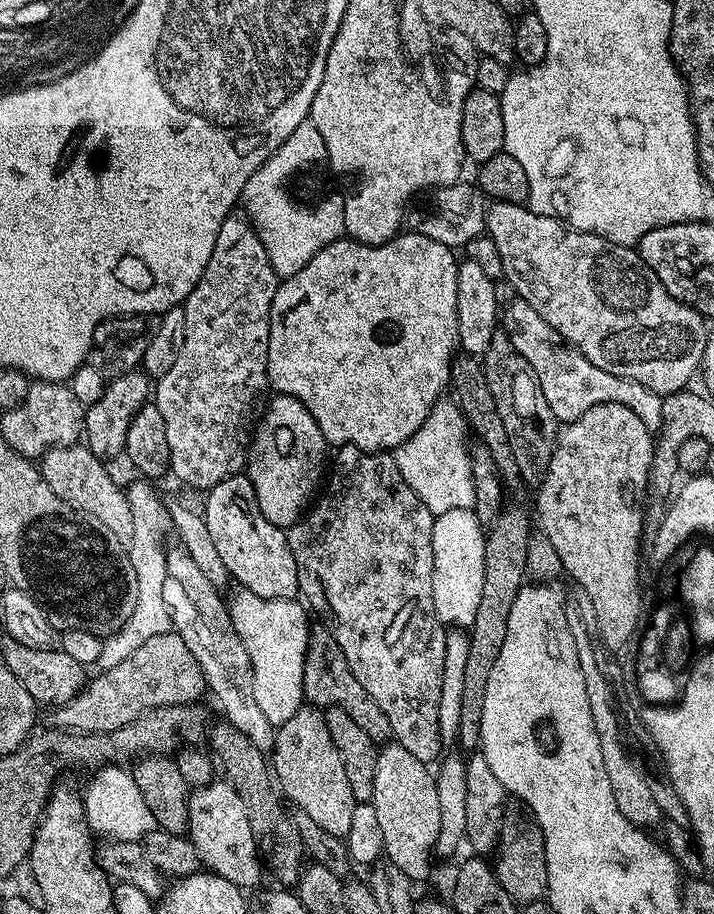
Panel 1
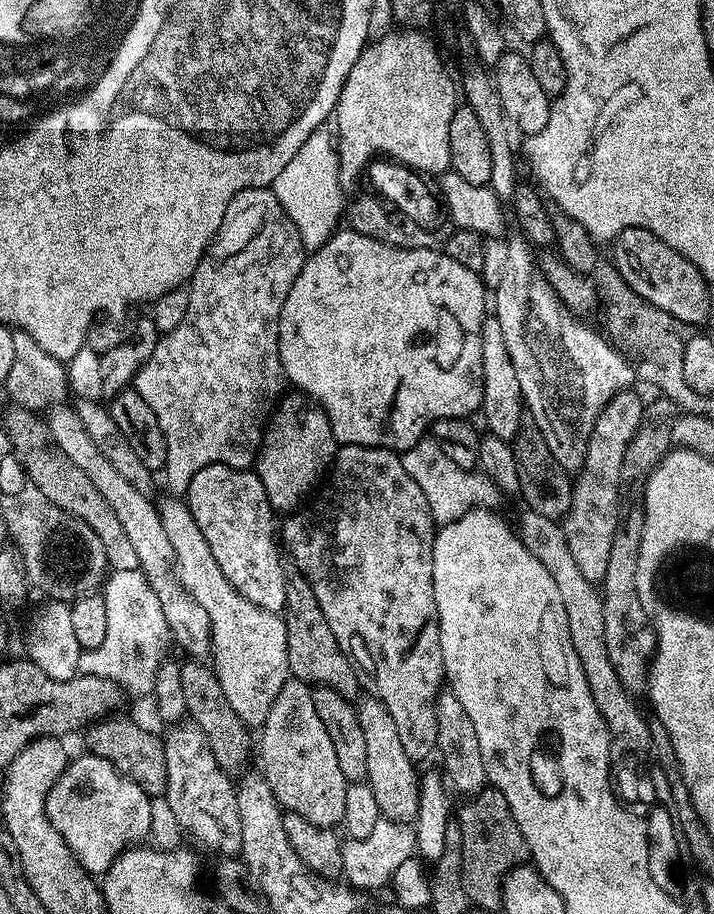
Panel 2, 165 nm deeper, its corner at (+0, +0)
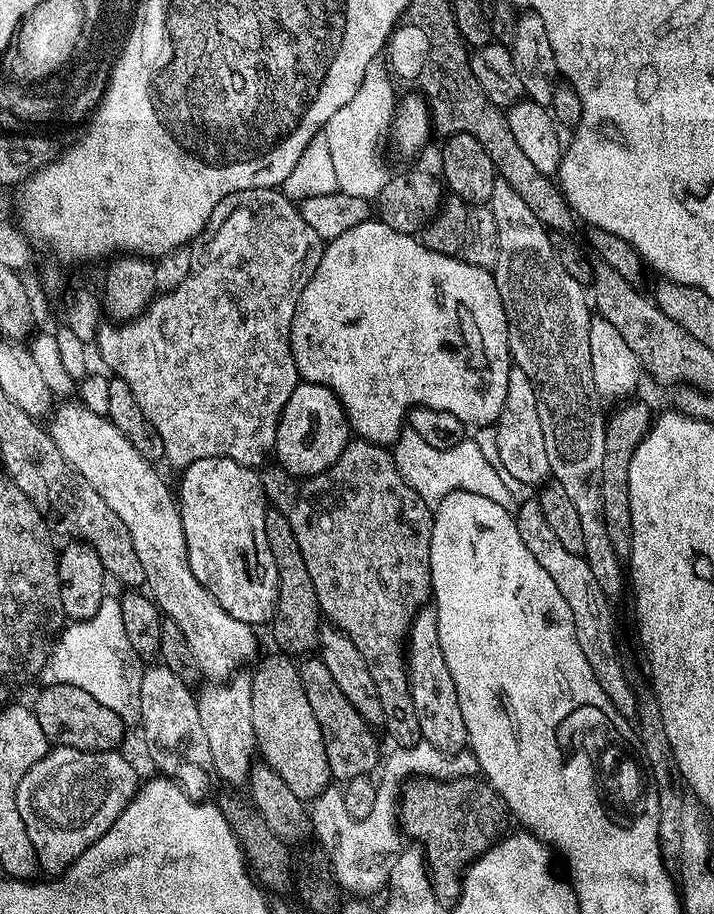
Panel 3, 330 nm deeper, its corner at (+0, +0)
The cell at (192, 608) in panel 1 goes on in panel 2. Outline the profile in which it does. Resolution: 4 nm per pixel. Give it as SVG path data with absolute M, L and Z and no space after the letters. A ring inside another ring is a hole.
M53 407L47 413L46 423L48 434L58 451L70 462L74 462L74 466L78 466L78 470L82 470L82 474L86 474L90 482L94 482L94 490L98 490L98 494L102 494L102 498L110 502L110 510L118 514L118 522L122 522L122 530L126 530L126 538L130 538L130 543L138 553L139 569L148 579L149 586L162 605L162 614L166 614L171 639L175 643L177 640L188 651L189 657L207 657L212 651L212 627L206 618L206 610L202 610L202 606L198 606L198 602L194 602L192 595L180 585L180 578L176 574L174 546L170 546L170 538L166 538L166 530L162 530L157 505L151 504L145 493L139 492L130 482L126 482L117 470L114 470L113 464L86 434L86 428L82 426L75 407Z

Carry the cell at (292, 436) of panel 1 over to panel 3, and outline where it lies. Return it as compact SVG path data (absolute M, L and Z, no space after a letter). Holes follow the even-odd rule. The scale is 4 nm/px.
M301 382L296 385L294 394L290 394L290 402L286 402L280 415L274 456L280 459L277 460L279 467L285 468L292 476L317 476L338 462L349 439L348 419L340 399L326 386Z

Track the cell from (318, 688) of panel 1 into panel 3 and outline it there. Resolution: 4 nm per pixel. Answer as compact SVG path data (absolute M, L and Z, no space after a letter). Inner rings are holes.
M275 510L265 511L264 517L266 542L270 545L270 554L274 554L274 566L278 570L278 602L270 631L279 651L285 656L300 658L315 653L320 643L322 613L318 594L314 594L314 582L310 582L310 570L306 570L306 561L302 558L302 549L298 547L298 538L294 538L294 530L290 530L290 522L286 522L283 514Z

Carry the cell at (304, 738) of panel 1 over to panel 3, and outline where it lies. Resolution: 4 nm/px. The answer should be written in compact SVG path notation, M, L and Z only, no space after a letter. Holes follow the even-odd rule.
M279 650L273 653L264 661L261 659L255 665L256 672L251 673L256 746L263 763L268 764L300 800L311 802L333 783L330 762L326 762L326 742L322 742L322 726L318 726L318 718L314 718L314 710L310 710L310 701L306 699L306 690L302 690L297 661Z

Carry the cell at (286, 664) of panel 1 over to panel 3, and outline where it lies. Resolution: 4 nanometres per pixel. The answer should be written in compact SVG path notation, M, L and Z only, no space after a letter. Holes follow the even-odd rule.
M72 402L61 403L64 405L61 408L59 405L51 413L52 424L47 425L54 446L58 446L62 458L66 458L68 465L78 474L82 474L82 478L86 478L86 482L90 482L90 486L94 486L94 490L98 490L98 494L102 494L106 506L110 506L110 510L114 510L114 514L118 514L118 518L122 518L122 522L126 522L126 530L130 530L134 550L138 553L138 562L142 562L144 584L147 591L160 607L161 613L167 619L178 622L182 634L186 634L186 642L190 642L190 650L194 650L194 662L197 669L203 675L205 672L209 681L227 681L245 667L244 663L247 660L255 661L257 659L257 629L246 622L238 622L238 618L230 618L230 614L226 614L226 610L222 610L222 606L218 606L218 602L210 594L210 590L206 590L206 586L202 586L202 582L198 582L198 578L194 578L188 565L186 538L182 534L180 505L173 489L171 492L164 485L163 478L152 469L155 468L153 461L142 458L142 454L138 454L138 450L134 450L134 446L130 446L130 442L126 442L122 430L118 430L118 426L114 426L107 415L94 414L81 402L68 403Z

